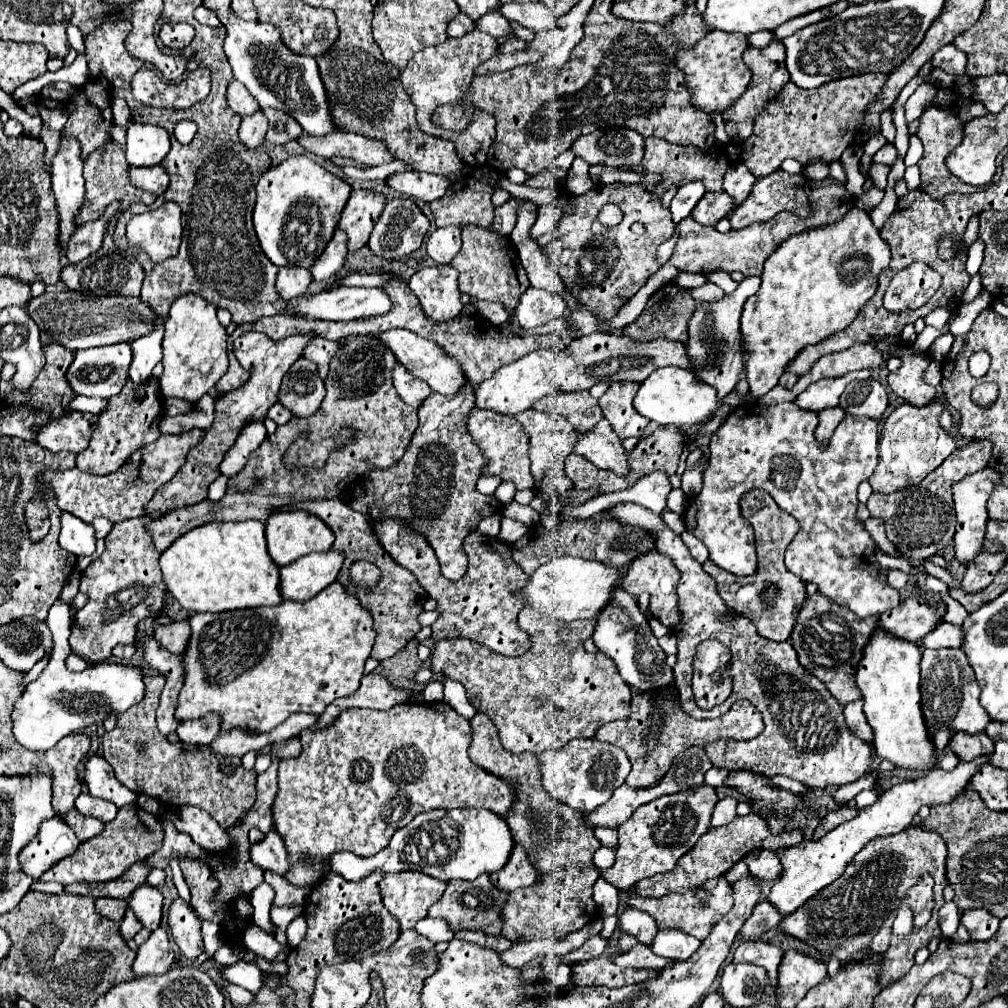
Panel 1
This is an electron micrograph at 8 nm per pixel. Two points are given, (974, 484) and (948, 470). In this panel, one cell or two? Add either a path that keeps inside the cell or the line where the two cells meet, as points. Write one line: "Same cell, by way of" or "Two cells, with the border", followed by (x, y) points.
Two cells, with the border (953, 540), (956, 531), (956, 511), (953, 501), (954, 486), (962, 482), (969, 475), (974, 475), (988, 466)

